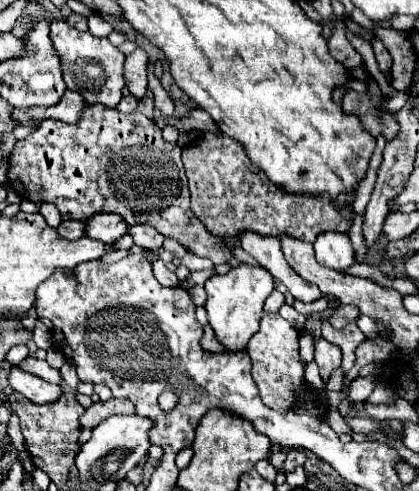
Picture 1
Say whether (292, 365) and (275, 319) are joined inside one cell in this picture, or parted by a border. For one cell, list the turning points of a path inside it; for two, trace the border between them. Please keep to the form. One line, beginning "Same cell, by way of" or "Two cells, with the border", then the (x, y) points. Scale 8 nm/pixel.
Same cell, by way of (277, 342)

